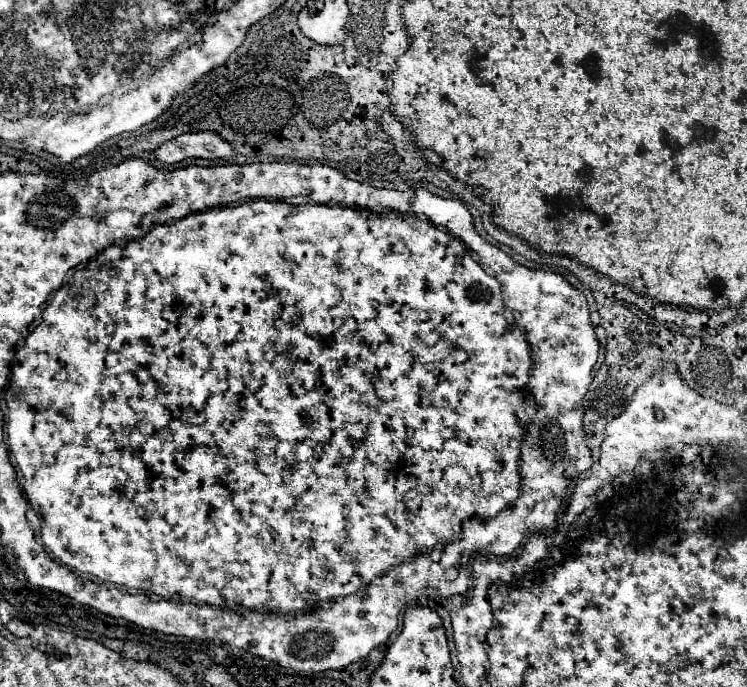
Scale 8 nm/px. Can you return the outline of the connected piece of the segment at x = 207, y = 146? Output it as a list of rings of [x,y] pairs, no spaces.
[[[203,131],[203,133],[179,135],[179,137],[163,143],[155,151],[155,155],[163,163],[179,163],[189,157],[233,159],[233,157],[237,157],[237,151],[225,139],[221,139],[219,133]]]

